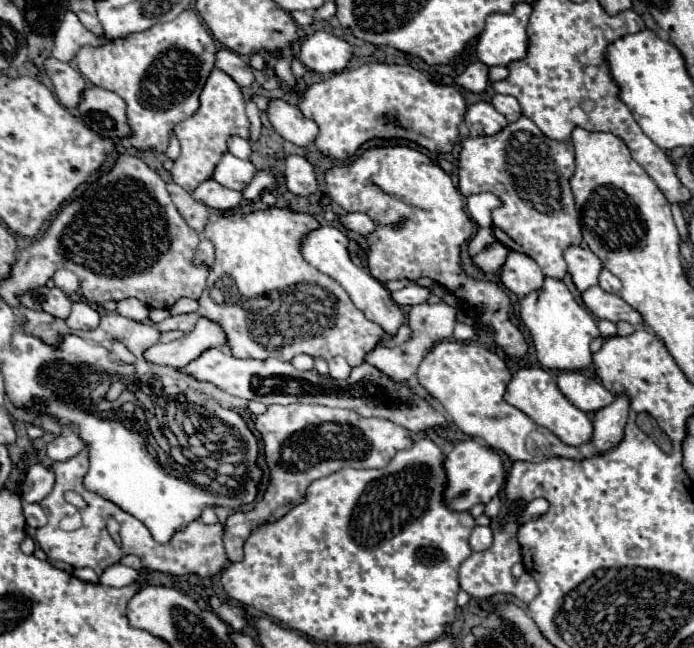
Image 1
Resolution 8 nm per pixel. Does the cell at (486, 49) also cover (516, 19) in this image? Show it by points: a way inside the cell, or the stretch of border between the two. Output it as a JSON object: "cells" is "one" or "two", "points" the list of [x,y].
{"cells":"one","points":[[495,29]]}

